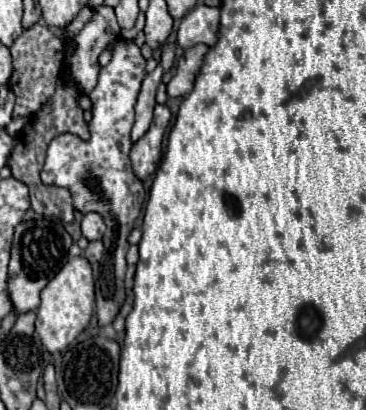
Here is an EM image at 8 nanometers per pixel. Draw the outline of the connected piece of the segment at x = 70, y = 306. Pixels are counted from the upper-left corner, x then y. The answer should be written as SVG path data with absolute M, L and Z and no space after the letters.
M83 256L71 258L41 292L41 304L37 308L35 328L37 334L41 336L43 346L49 352L65 350L87 328L93 316L93 308L95 308L95 282L91 264Z

